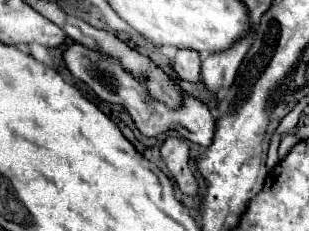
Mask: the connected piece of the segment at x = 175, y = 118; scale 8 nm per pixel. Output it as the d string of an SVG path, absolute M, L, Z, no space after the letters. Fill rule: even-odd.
M73 43L63 51L63 61L67 65L67 69L71 71L71 75L79 81L83 81L85 85L89 85L95 95L107 103L117 103L123 105L127 109L127 113L131 115L131 119L135 121L137 129L145 135L145 137L157 137L163 135L167 131L175 131L179 133L179 137L197 143L201 147L209 147L211 139L213 139L213 115L209 113L209 109L195 99L189 93L183 93L181 105L179 107L167 107L163 101L157 101L155 97L149 95L145 81L141 81L139 77L135 77L133 73L125 71L119 63L117 57L107 55L107 53L99 53L95 49L89 49L81 43Z

